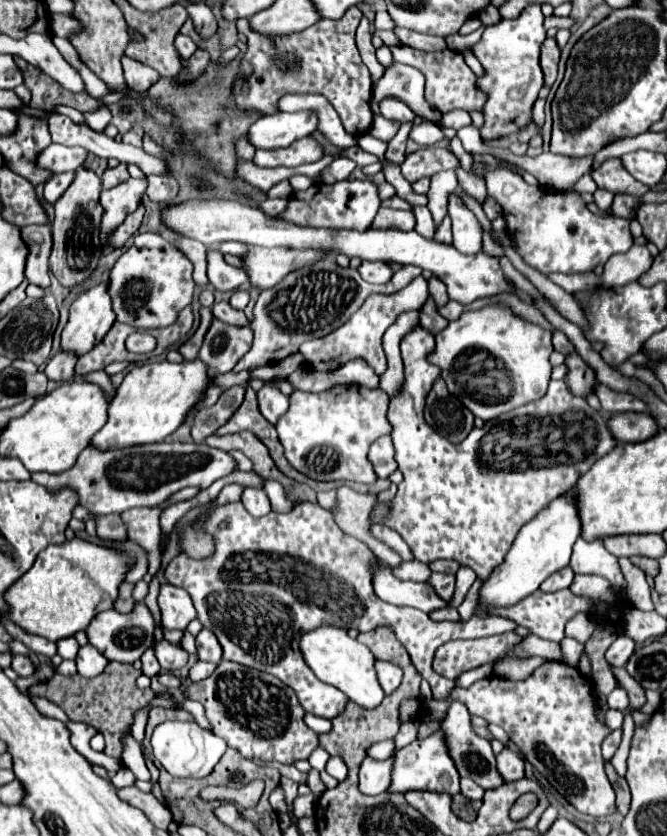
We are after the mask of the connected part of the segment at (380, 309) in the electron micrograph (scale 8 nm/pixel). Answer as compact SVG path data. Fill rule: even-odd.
M423 277L413 279L405 289L401 289L395 295L371 295L371 297L365 299L365 303L361 305L361 309L357 309L357 313L353 313L353 317L345 325L341 325L339 329L335 329L333 333L325 335L321 339L313 339L313 341L303 343L301 349L299 349L299 353L305 357L307 365L313 371L331 371L333 367L341 367L347 361L363 359L377 375L381 375L387 369L385 353L383 353L383 347L381 347L383 333L389 329L389 325L403 311L421 309L421 305L425 305L427 297L429 297L427 295L427 281Z

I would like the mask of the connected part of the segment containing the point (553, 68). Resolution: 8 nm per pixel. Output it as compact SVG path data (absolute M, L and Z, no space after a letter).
M547 37L541 47L541 67L545 73L545 83L551 85L557 79L557 63L559 63L559 47L553 37Z

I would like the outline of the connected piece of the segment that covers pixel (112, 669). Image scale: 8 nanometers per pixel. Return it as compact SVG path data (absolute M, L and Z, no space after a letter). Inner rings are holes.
M109 663L101 675L93 679L85 679L81 675L73 677L63 677L63 675L53 675L47 681L41 681L31 689L33 695L47 697L49 701L57 703L71 721L81 721L91 727L95 727L99 733L105 735L105 753L109 757L115 757L121 761L123 753L123 737L125 733L131 731L135 713L143 707L147 707L155 699L153 689L139 689L137 687L137 677L141 671L137 671L133 665L123 665L123 663ZM67 695L75 695L75 701L67 701Z

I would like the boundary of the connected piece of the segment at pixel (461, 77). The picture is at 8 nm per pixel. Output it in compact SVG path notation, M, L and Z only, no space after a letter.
M395 45L395 47L391 47L391 53L393 53L393 59L395 59L395 61L405 63L405 65L411 65L411 67L419 69L421 73L425 73L425 77L427 77L425 99L427 99L427 103L429 103L431 107L435 107L437 111L449 113L449 111L453 111L453 109L465 109L465 111L483 109L487 95L477 89L477 85L475 85L477 77L475 77L475 73L465 65L461 53L455 53L455 51L451 51L451 49L445 49L445 51L441 51L441 53L423 53L423 51L405 47L405 45Z

